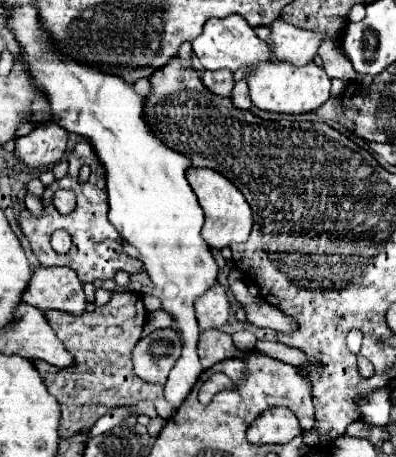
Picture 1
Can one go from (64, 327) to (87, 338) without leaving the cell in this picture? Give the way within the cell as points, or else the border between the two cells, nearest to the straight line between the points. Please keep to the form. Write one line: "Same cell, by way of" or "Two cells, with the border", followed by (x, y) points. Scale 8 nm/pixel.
Same cell, by way of (82, 328)

